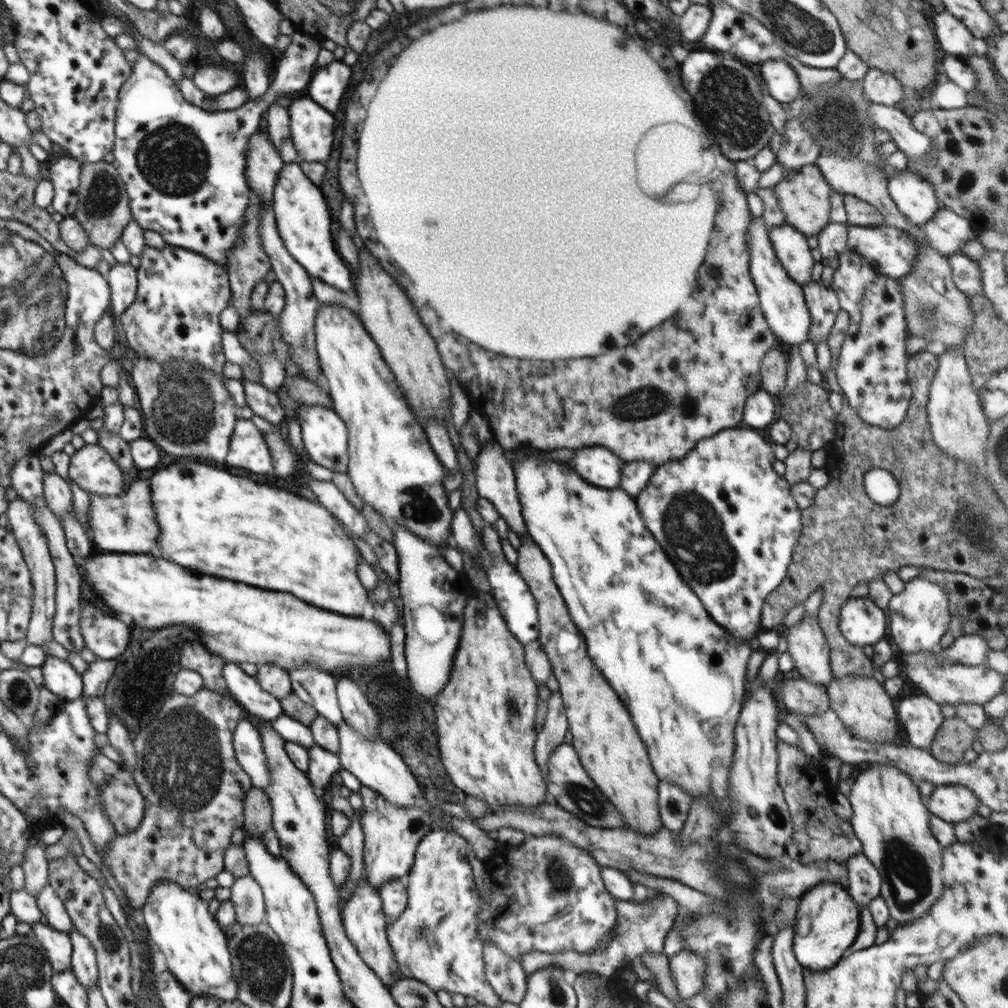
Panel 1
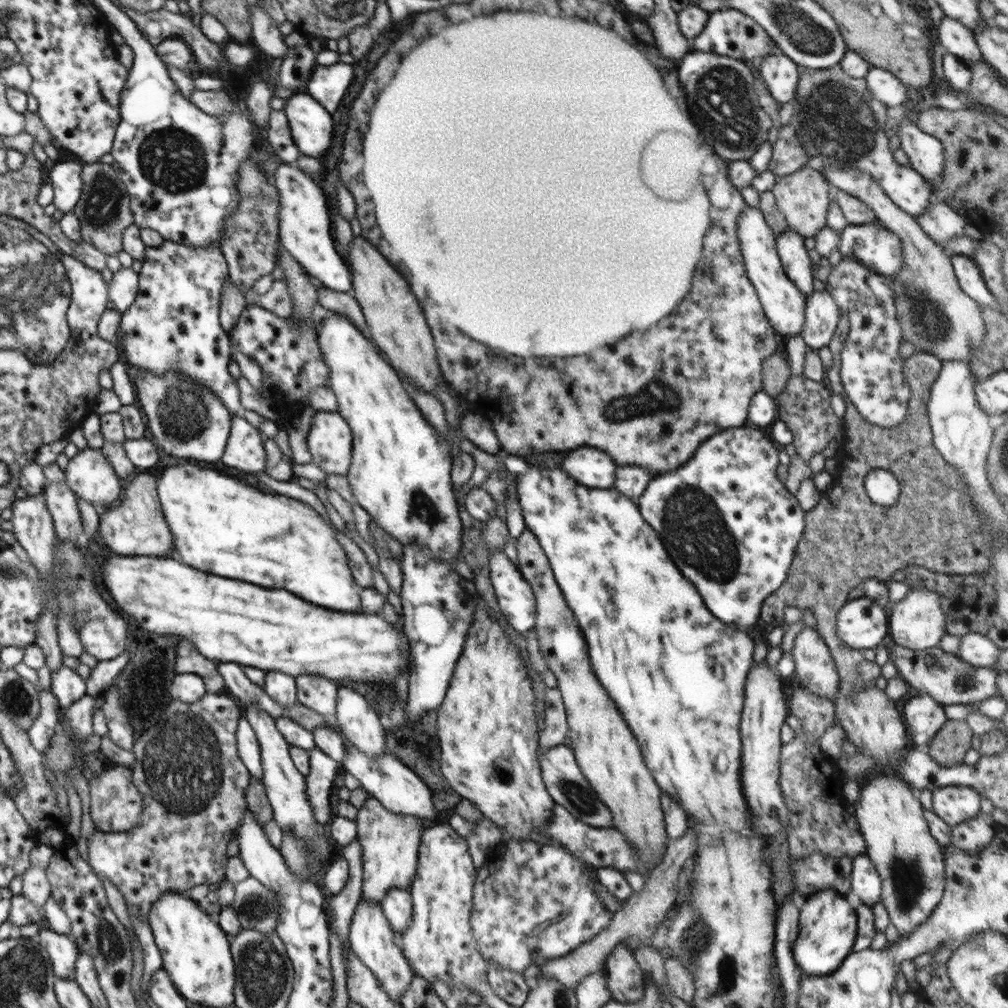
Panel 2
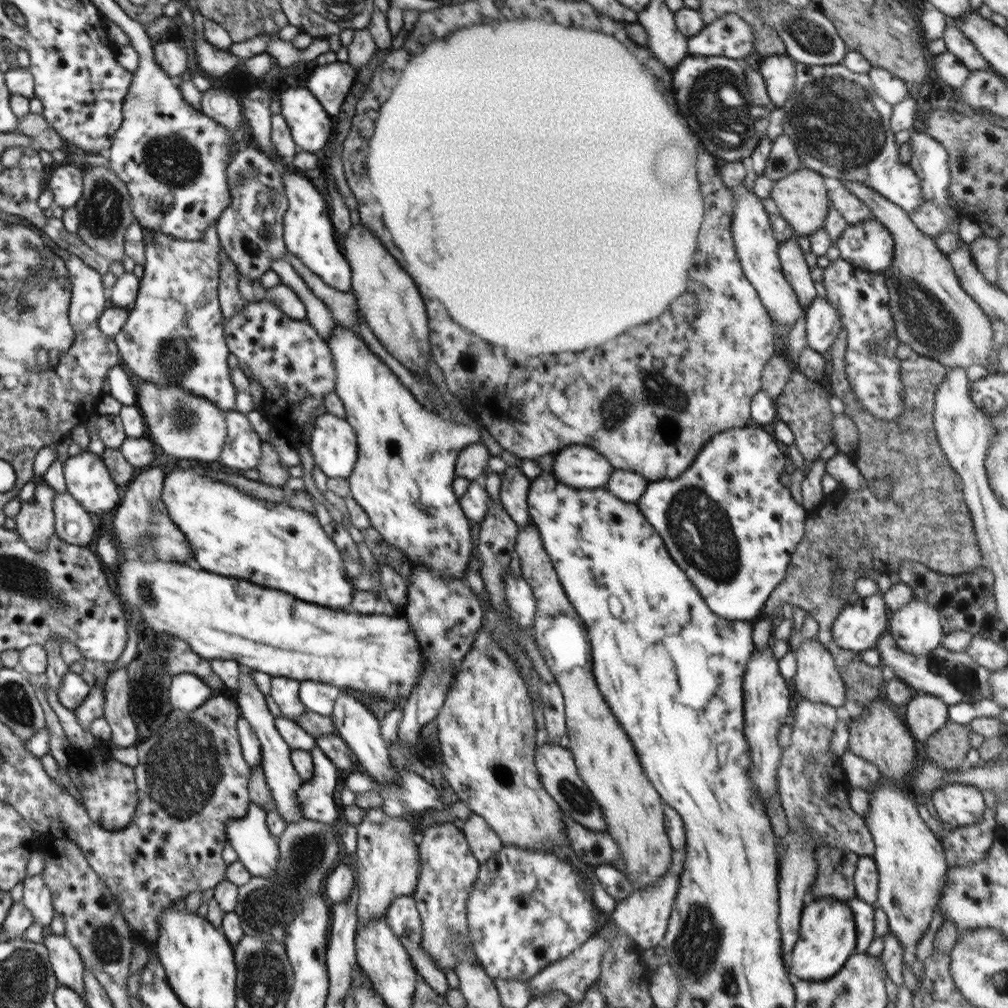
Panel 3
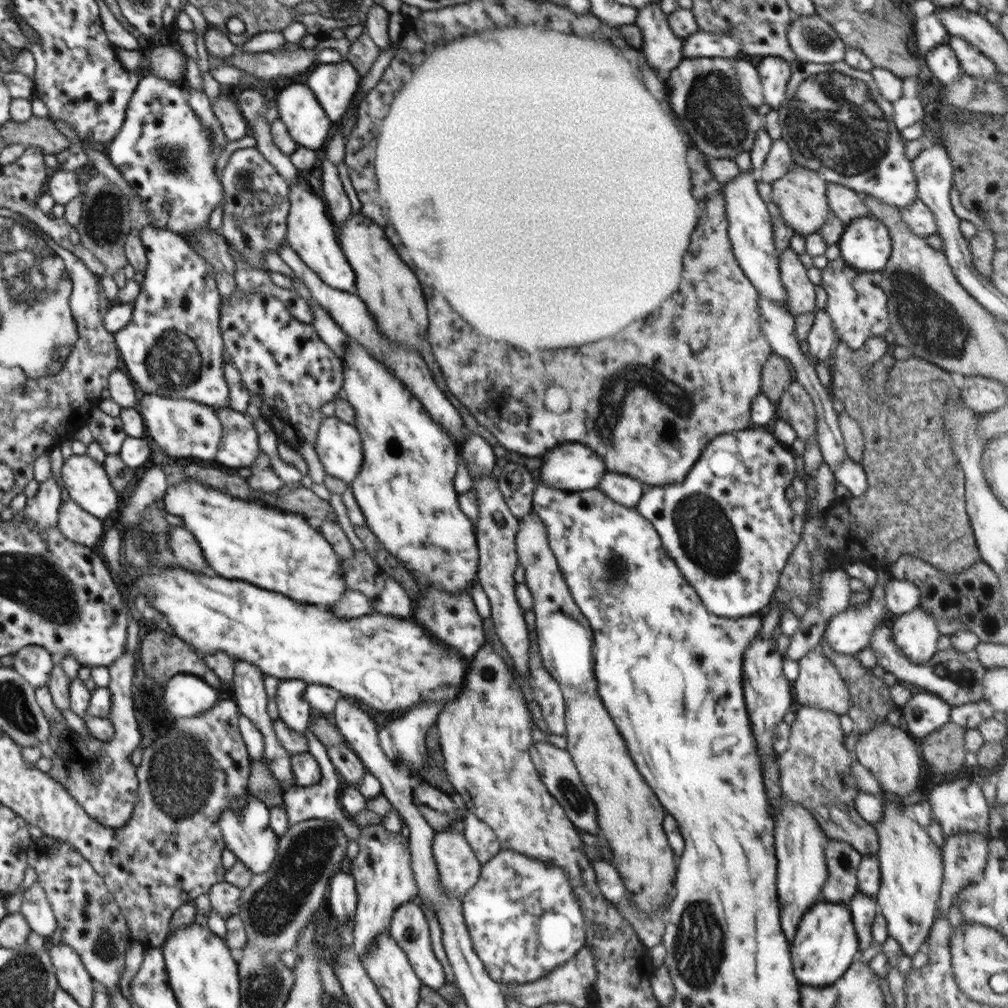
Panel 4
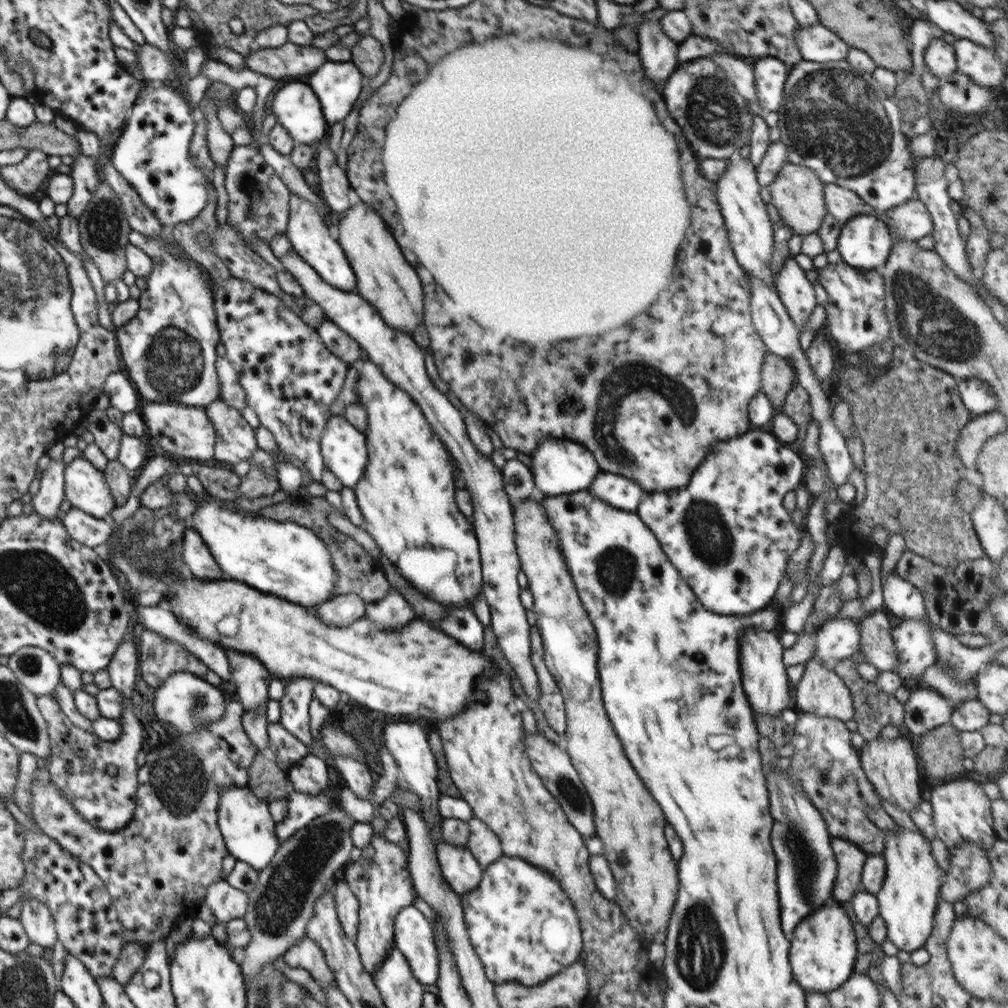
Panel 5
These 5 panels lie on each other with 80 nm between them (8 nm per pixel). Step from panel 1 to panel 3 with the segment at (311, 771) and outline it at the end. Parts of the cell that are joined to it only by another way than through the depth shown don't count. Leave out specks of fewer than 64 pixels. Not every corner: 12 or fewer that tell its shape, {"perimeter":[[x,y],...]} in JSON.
{"perimeter":[[318,745],[314,777],[295,796],[308,820],[343,820],[334,801],[339,768]]}

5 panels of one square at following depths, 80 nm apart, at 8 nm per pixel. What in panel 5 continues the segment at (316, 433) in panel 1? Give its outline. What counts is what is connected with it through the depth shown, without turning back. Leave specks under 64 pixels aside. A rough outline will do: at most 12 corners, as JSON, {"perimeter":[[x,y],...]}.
{"perimeter":[[344,417],[328,419],[324,464],[354,489],[369,461],[366,435]]}

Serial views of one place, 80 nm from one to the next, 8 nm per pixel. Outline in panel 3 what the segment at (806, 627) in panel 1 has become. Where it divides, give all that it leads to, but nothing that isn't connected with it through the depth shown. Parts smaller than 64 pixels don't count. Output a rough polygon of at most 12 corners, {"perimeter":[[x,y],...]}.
{"perimeter":[[804,638],[796,690],[838,708],[847,688],[829,650]]}

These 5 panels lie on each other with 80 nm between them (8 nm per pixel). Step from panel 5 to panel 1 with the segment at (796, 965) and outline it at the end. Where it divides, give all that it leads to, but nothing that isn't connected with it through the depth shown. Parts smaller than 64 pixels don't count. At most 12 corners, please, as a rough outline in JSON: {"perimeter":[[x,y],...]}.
{"perimeter":[[837,882],[798,900],[793,951],[826,971],[850,951],[860,911]]}

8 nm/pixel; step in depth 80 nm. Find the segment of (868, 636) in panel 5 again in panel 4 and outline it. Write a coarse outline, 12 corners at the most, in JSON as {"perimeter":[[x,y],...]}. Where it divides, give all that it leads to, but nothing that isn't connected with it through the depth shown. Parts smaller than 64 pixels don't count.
{"perimeter":[[880,622],[869,647],[899,681],[951,707],[983,698],[984,666],[952,650],[914,664]]}

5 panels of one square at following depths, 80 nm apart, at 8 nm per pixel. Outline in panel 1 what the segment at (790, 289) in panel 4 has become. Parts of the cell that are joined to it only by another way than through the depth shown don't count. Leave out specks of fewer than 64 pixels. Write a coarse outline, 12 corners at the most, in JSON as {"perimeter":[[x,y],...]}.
{"perimeter":[[787,223],[768,230],[777,259],[801,287],[816,262],[807,236]]}

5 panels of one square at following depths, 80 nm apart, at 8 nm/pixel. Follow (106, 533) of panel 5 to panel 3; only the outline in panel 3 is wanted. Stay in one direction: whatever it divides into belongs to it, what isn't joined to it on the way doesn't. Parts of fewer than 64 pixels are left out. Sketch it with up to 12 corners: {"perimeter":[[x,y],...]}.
{"perimeter":[[54,491],[55,535],[92,547],[100,533],[69,494]]}

